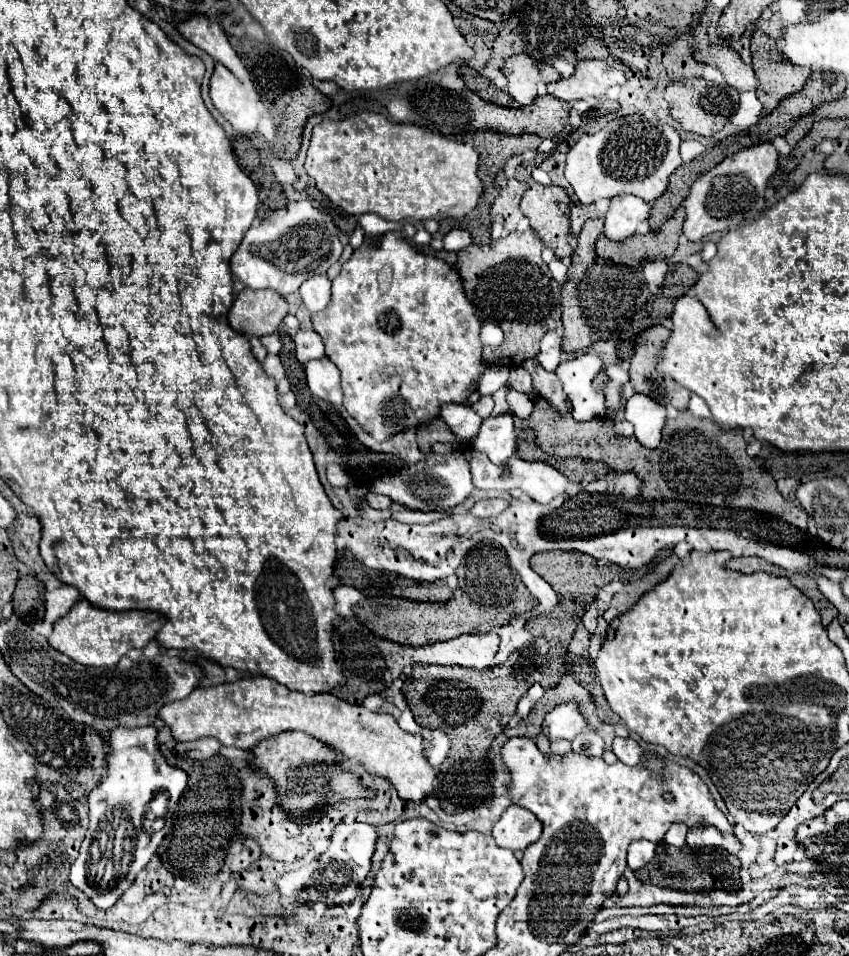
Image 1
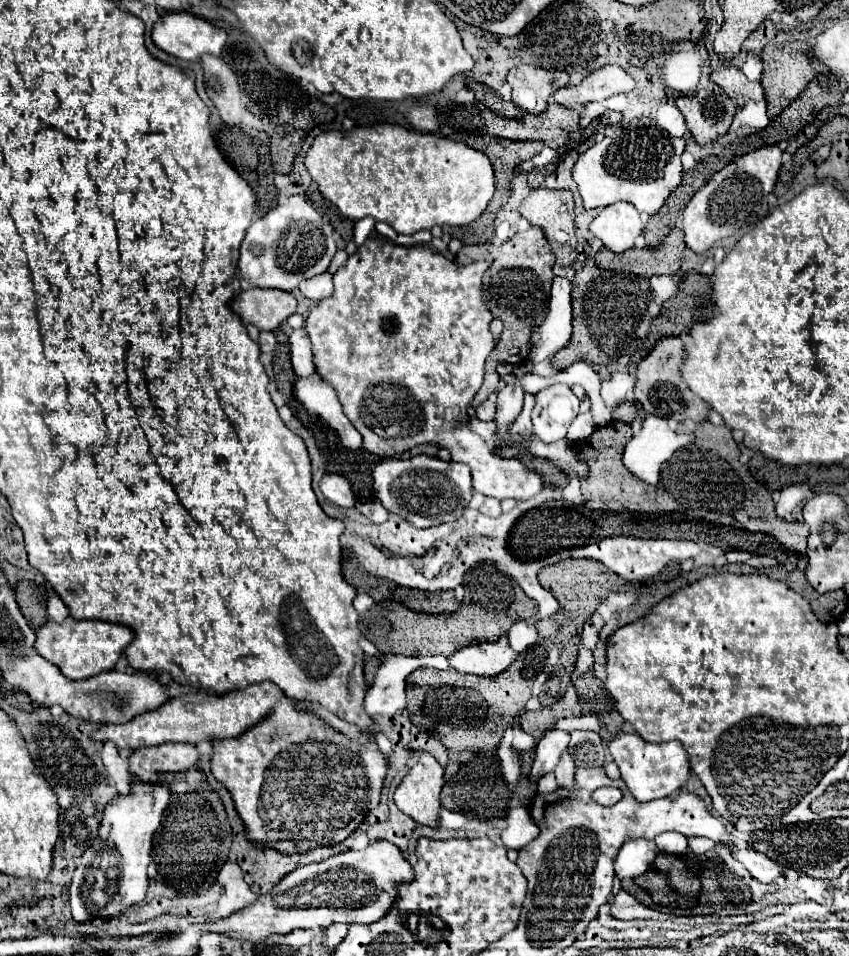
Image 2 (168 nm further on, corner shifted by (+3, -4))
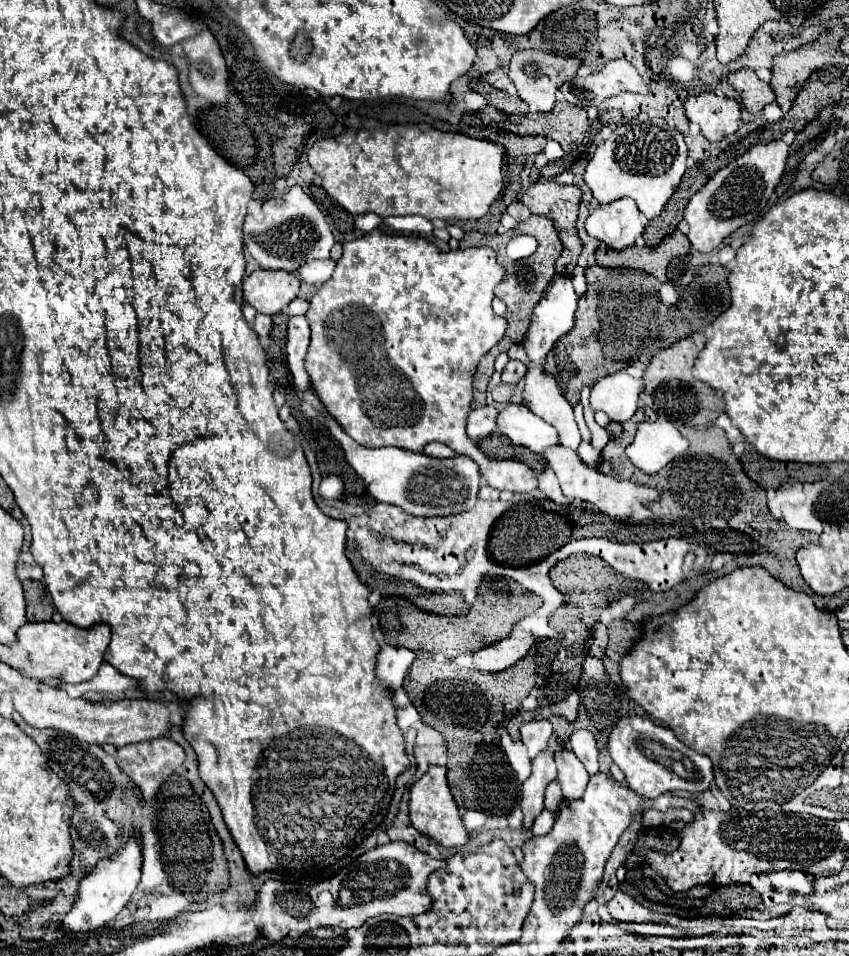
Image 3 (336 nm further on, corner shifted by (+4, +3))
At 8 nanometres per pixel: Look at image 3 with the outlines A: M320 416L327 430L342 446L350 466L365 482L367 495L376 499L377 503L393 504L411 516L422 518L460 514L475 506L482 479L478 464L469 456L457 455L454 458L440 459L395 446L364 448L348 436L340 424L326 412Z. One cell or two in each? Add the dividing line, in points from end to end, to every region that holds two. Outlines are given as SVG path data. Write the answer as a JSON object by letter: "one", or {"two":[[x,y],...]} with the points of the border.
{"A":"one"}

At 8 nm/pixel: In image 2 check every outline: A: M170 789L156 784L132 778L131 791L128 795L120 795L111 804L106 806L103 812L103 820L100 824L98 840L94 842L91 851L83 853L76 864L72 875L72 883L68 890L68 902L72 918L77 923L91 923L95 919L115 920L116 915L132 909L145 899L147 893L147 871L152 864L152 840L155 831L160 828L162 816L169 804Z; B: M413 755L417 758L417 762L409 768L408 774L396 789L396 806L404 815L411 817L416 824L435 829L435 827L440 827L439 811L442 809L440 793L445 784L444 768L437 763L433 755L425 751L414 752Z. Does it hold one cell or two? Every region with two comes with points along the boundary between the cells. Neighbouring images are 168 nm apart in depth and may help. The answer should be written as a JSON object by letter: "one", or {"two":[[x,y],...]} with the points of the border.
{"A":"one","B":"one"}

